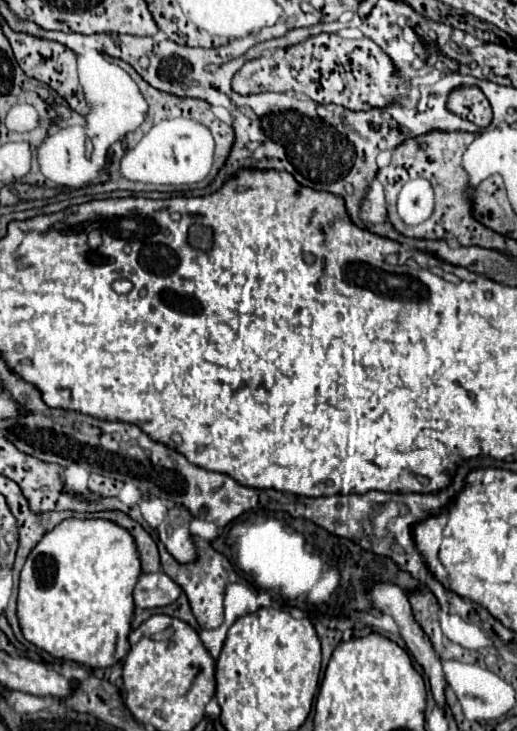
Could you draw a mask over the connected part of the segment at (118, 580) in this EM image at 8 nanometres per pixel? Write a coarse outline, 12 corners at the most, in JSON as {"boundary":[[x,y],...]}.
{"boundary":[[64,519],[20,573],[26,641],[114,665],[130,651],[134,537]]}

